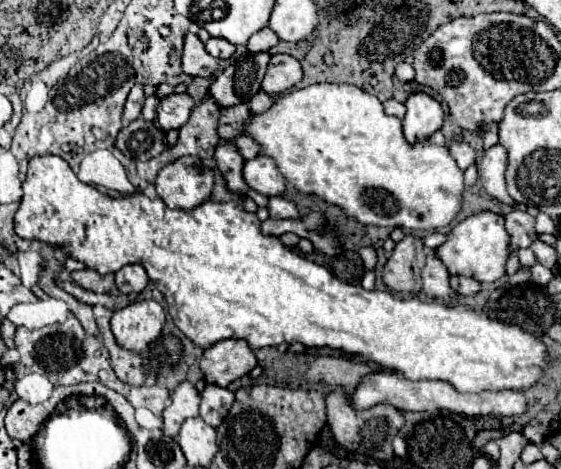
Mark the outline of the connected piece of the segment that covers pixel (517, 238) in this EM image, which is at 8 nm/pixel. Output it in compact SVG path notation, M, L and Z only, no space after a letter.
M512 210L506 214L506 230L512 238L512 248L528 248L536 240L538 232L534 224L534 216L530 216L524 210Z

